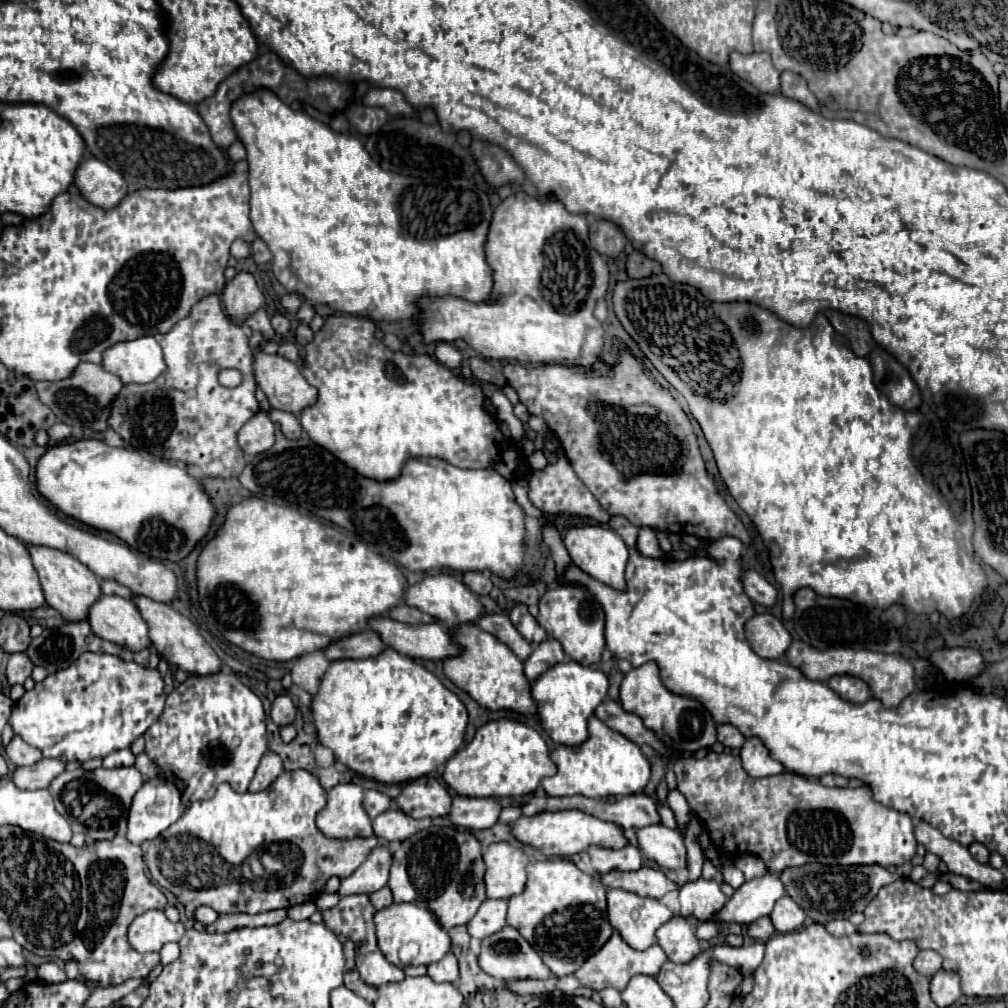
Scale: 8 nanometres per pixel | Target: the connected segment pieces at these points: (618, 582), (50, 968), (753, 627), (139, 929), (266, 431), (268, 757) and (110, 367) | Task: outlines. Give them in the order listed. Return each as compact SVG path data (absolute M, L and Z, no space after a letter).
M575 525L565 533L563 541L571 555L571 561L579 569L583 569L587 575L609 587L625 589L625 565L629 559L629 551L623 539L613 529L601 525Z
M53 961L41 963L39 965L39 981L41 983L63 983L65 981L65 971Z
M771 613L753 615L753 619L745 623L745 639L749 639L753 651L765 659L781 659L791 643L789 631Z
M145 911L129 925L129 943L135 951L159 951L167 941L179 941L185 933L181 921L171 923L163 911Z
M257 411L237 433L239 447L245 455L259 455L267 451L275 443L275 425L265 415L265 411Z
M273 751L265 753L259 767L257 767L257 773L249 785L249 791L263 791L267 789L279 775L283 773L283 763L281 763L281 757Z
M151 335L129 343L115 343L105 351L101 365L123 383L151 383L165 371L163 351Z

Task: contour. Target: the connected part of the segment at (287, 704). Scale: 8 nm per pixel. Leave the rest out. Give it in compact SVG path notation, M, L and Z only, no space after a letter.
M285 693L285 695L279 695L275 701L273 701L273 707L271 707L271 719L283 727L283 725L291 725L295 721L295 715L297 715L297 709L293 705L293 699Z

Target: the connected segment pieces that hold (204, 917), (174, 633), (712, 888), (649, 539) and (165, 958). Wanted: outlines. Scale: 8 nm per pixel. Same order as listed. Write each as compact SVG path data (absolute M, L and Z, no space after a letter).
M199 907L199 909L195 911L195 921L203 923L203 925L213 923L215 919L217 919L217 913L215 913L211 907Z
M137 597L135 605L141 611L143 619L149 623L149 637L151 637L155 649L159 651L159 655L167 663L171 663L171 665L175 665L175 667L179 667L191 675L201 675L201 677L203 675L215 675L221 671L221 667L223 667L221 659L211 649L211 645L201 637L199 629L185 615L181 615L179 611L175 611L167 603L157 603L157 601L147 599L147 597Z
M697 879L691 883L685 883L679 889L679 903L681 903L681 915L693 917L699 923L709 923L721 911L727 897L723 895L721 887L715 881Z
M643 527L643 529L639 531L637 547L639 547L639 551L641 551L643 555L647 555L647 557L661 557L661 555L663 555L663 551L661 551L661 547L659 547L659 543L657 543L655 531L653 531L653 529L647 529L647 527Z
M167 943L159 951L159 955L161 955L161 965L169 965L171 961L175 961L179 957L179 945L177 943Z

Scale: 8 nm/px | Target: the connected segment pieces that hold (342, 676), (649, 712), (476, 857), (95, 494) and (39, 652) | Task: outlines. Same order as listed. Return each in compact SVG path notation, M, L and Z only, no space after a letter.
M385 647L369 659L333 661L311 701L317 739L351 771L379 783L407 783L447 763L463 745L467 709L433 673Z
M649 661L641 667L633 667L623 677L619 701L621 701L621 707L625 711L639 715L643 719L645 727L649 727L657 735L657 739L669 737L669 739L661 739L667 747L693 753L697 749L711 747L717 741L717 725L715 725L711 713L699 701L667 691L661 685L659 667L655 661Z
M433 825L427 831L401 841L401 847L393 853L389 889L395 903L411 901L411 895L419 895L419 901L425 901L443 929L449 931L451 927L469 923L485 901L483 871L481 843L469 831Z
M97 439L47 447L35 467L37 491L65 515L117 535L135 551L159 561L183 559L207 535L213 505L185 467L149 461Z
M79 621L79 623L65 623L57 629L45 629L39 637L35 637L31 641L31 645L27 647L27 655L29 659L33 661L33 665L39 665L39 667L45 667L47 673L57 673L65 667L69 667L79 655L87 653L87 651L93 651L93 653L111 653L111 655L117 655L121 659L127 659L127 661L135 661L135 663L141 663L141 665L149 665L149 651L141 651L141 653L131 653L115 643L107 643L103 641L101 637L97 637L93 631L91 631L91 625L87 621Z

